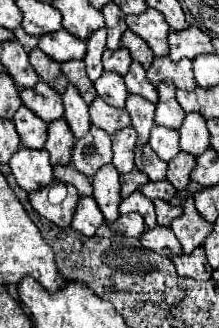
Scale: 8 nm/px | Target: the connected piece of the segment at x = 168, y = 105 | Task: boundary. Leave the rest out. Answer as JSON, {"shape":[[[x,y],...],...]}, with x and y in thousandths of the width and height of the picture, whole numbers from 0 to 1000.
{"shape":[[[772,244],[735,250],[717,262],[717,274],[726,274],[726,317],[717,317],[717,335],[708,335],[708,378],[817,396],[826,378],[836,378],[845,341],[799,311],[799,262],[790,262],[790,250],[772,250]]]}

